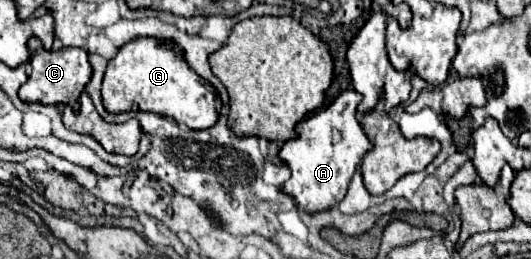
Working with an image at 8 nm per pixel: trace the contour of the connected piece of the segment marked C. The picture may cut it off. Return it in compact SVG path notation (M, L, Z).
M62 48L62 50L40 50L32 56L32 74L26 84L20 86L20 100L26 104L70 104L74 102L84 86L90 82L92 68L88 62L88 52L82 48Z

